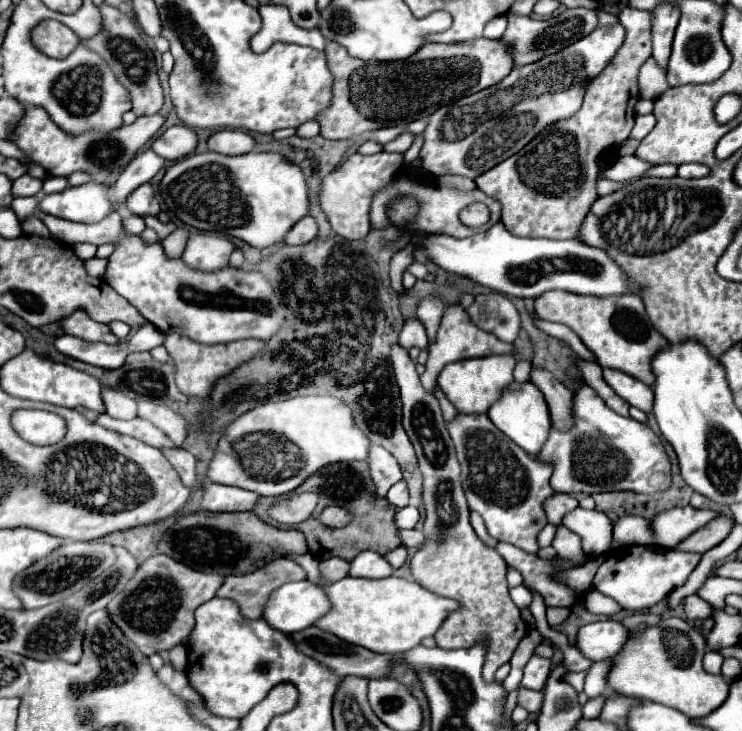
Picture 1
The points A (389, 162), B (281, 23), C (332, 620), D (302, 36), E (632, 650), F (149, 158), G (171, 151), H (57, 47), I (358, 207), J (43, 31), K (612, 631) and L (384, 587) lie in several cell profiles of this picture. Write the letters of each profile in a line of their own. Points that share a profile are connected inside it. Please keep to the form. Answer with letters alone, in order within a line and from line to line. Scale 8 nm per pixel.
A I
B D
C L
E
F
G
H J
K

